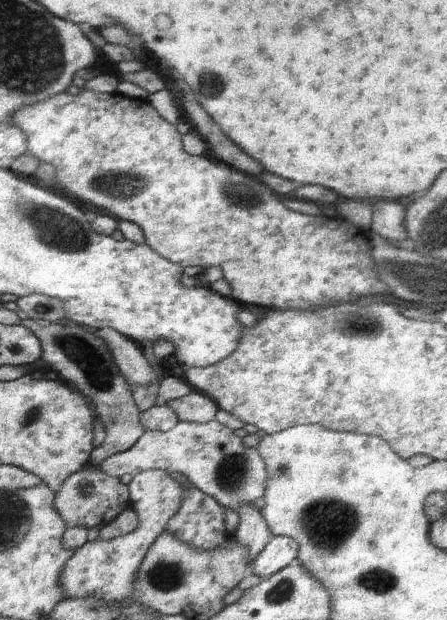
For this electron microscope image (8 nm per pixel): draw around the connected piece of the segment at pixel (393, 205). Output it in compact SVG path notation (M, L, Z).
M380 200L372 205L370 231L384 239L400 241L407 236L404 227L405 206L397 201Z

